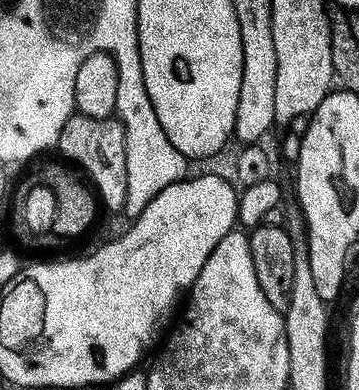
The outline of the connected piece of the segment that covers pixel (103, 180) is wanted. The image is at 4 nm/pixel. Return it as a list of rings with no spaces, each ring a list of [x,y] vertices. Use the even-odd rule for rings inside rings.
[[[75,112],[69,117],[67,124],[63,124],[63,132],[59,132],[57,137],[56,149],[61,150],[63,157],[70,158],[65,160],[72,163],[78,171],[85,170],[84,177],[91,183],[104,209],[106,206],[109,210],[124,211],[129,191],[129,177],[127,176],[127,140],[121,121],[116,117],[95,120],[91,116],[83,116]]]

